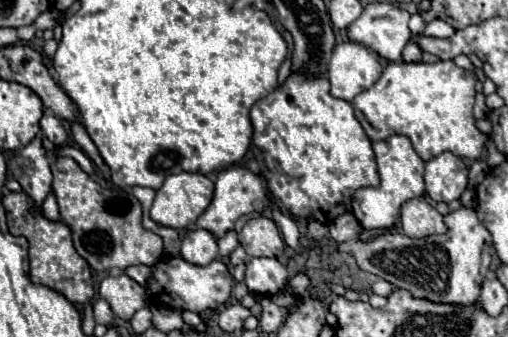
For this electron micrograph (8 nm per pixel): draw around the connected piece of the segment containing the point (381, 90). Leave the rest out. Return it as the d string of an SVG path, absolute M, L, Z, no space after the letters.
M438 61L432 65L388 63L380 79L354 97L354 107L360 109L366 123L374 129L374 135L370 135L372 141L384 141L390 135L406 135L424 161L444 151L464 159L478 159L488 137L474 125L474 85L476 75L458 67L454 61Z

